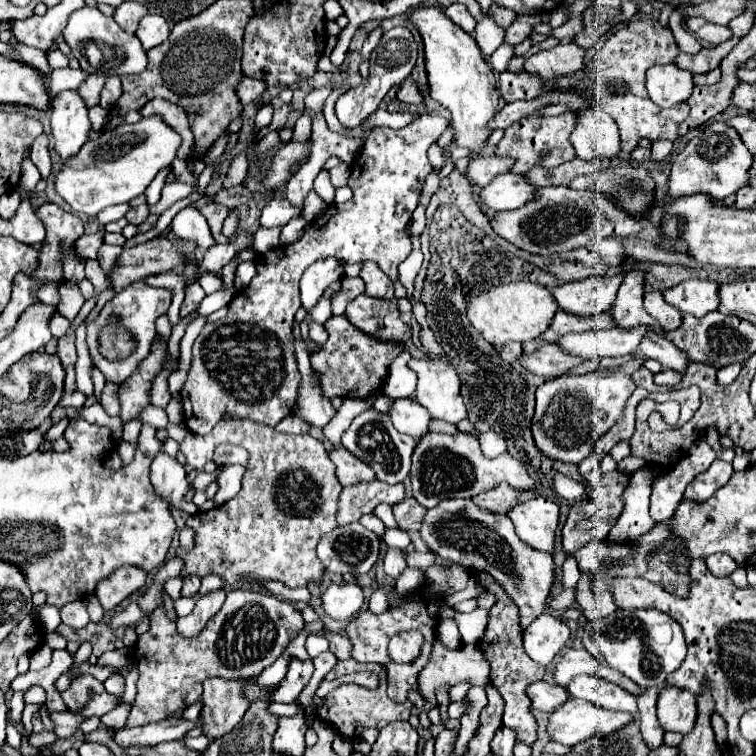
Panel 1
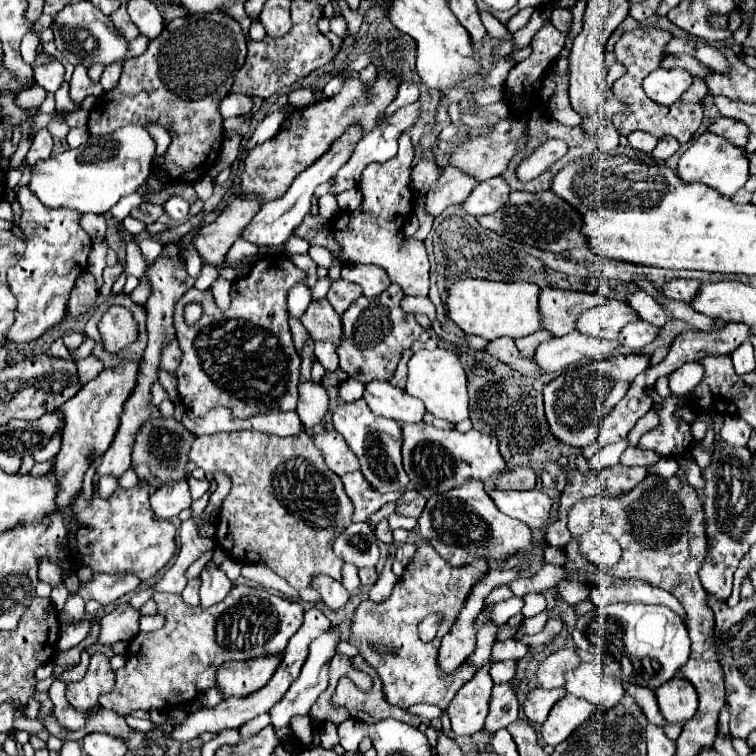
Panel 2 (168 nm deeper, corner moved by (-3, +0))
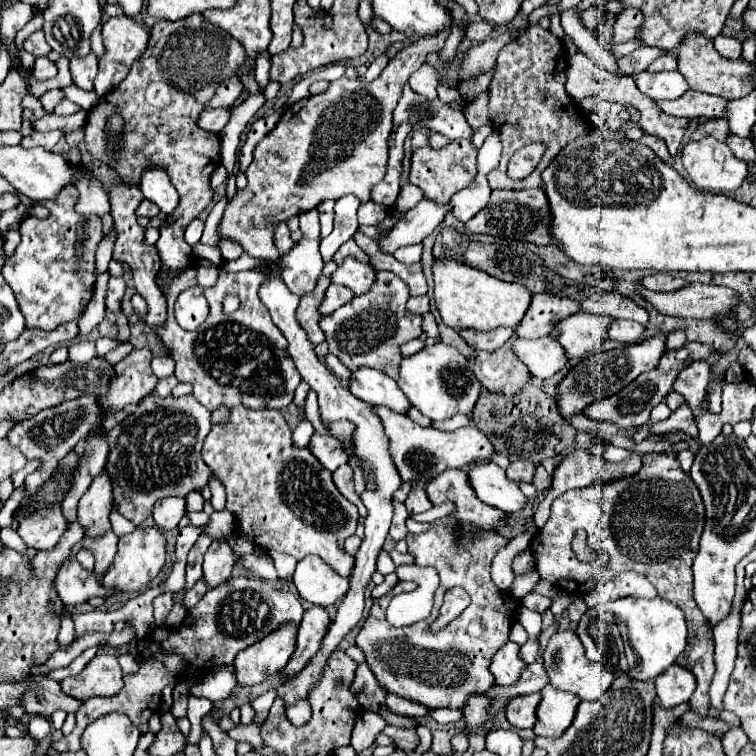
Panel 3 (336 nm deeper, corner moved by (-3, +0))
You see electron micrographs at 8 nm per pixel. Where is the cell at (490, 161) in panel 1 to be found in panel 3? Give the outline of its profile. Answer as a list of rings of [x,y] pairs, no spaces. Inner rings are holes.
[[[422,199],[414,209],[410,209],[402,221],[398,221],[392,229],[392,233],[380,243],[380,249],[386,253],[394,253],[402,245],[420,243],[424,237],[428,237],[444,219],[444,215],[450,211],[450,203],[434,203],[434,199]]]

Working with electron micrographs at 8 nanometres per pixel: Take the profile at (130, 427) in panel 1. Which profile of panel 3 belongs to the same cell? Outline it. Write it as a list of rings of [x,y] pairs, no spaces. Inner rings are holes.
[[[116,510],[111,511],[109,518],[110,518],[112,530],[114,530],[114,532],[118,537],[129,534],[133,532],[134,529],[136,529],[133,523],[131,523],[126,518],[124,518]]]

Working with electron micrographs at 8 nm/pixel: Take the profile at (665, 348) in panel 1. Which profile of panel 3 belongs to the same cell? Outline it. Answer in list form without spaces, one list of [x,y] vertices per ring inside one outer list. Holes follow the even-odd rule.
[[[616,319],[616,321],[610,325],[608,335],[610,335],[610,339],[620,341],[620,343],[624,343],[624,345],[634,345],[634,343],[638,343],[638,341],[644,339],[644,331],[646,331],[646,327],[640,325],[640,323]]]

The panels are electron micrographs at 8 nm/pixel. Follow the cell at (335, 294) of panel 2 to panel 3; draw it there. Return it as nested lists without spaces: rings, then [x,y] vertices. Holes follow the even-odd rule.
[[[332,283],[332,285],[328,287],[328,291],[326,291],[326,297],[324,297],[322,305],[320,305],[320,313],[322,313],[322,315],[330,315],[330,313],[336,311],[338,307],[350,303],[350,299],[354,299],[354,291],[346,289],[346,287],[342,287],[342,285]]]

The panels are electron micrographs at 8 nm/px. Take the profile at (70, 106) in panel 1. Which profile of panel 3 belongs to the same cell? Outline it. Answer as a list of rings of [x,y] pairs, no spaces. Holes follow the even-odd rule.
[[[94,53],[86,55],[84,59],[70,59],[70,71],[72,71],[72,81],[76,87],[84,91],[94,89],[94,77],[98,73],[98,59]]]

